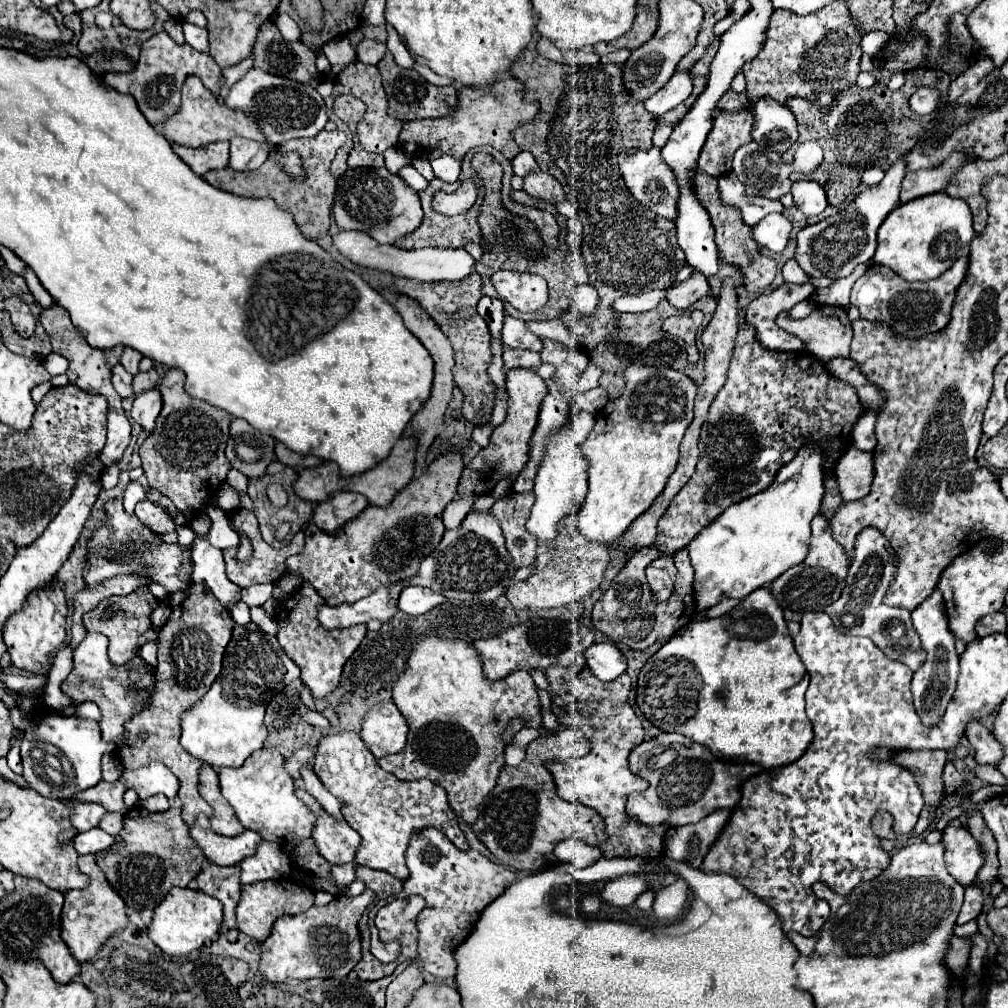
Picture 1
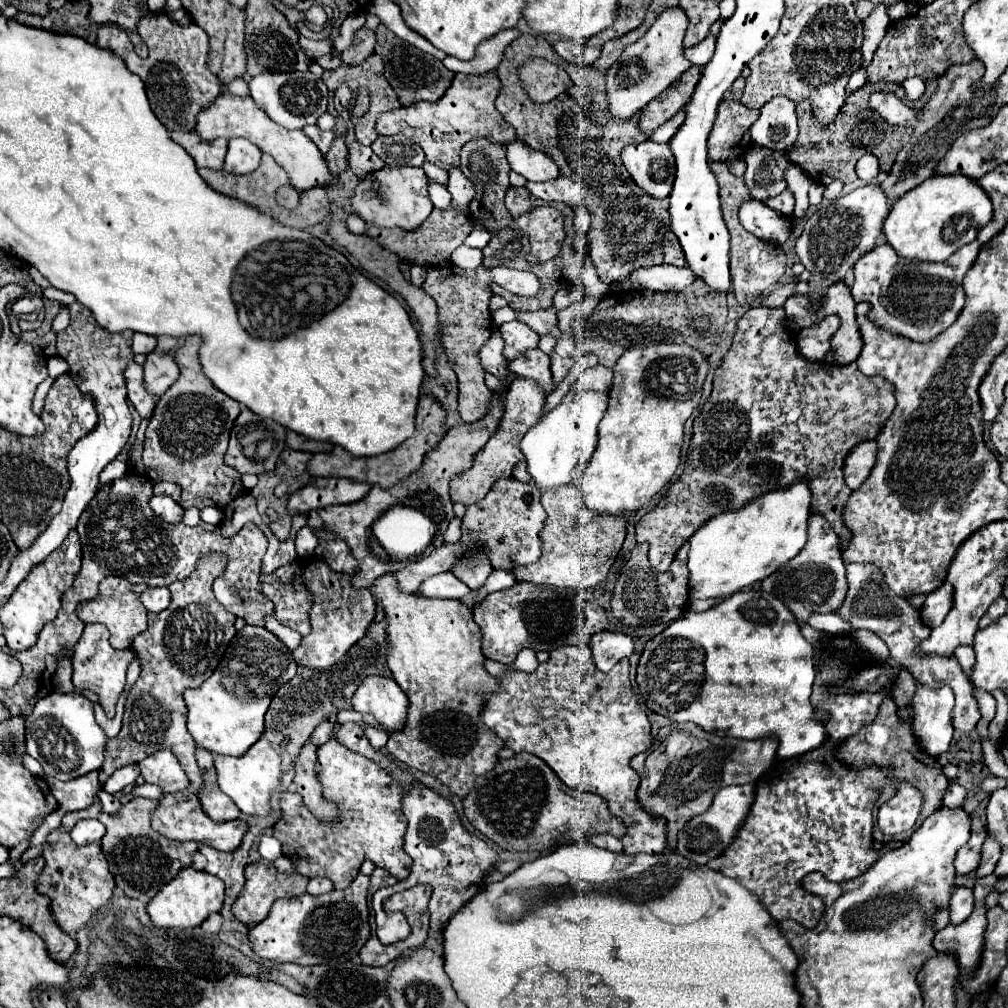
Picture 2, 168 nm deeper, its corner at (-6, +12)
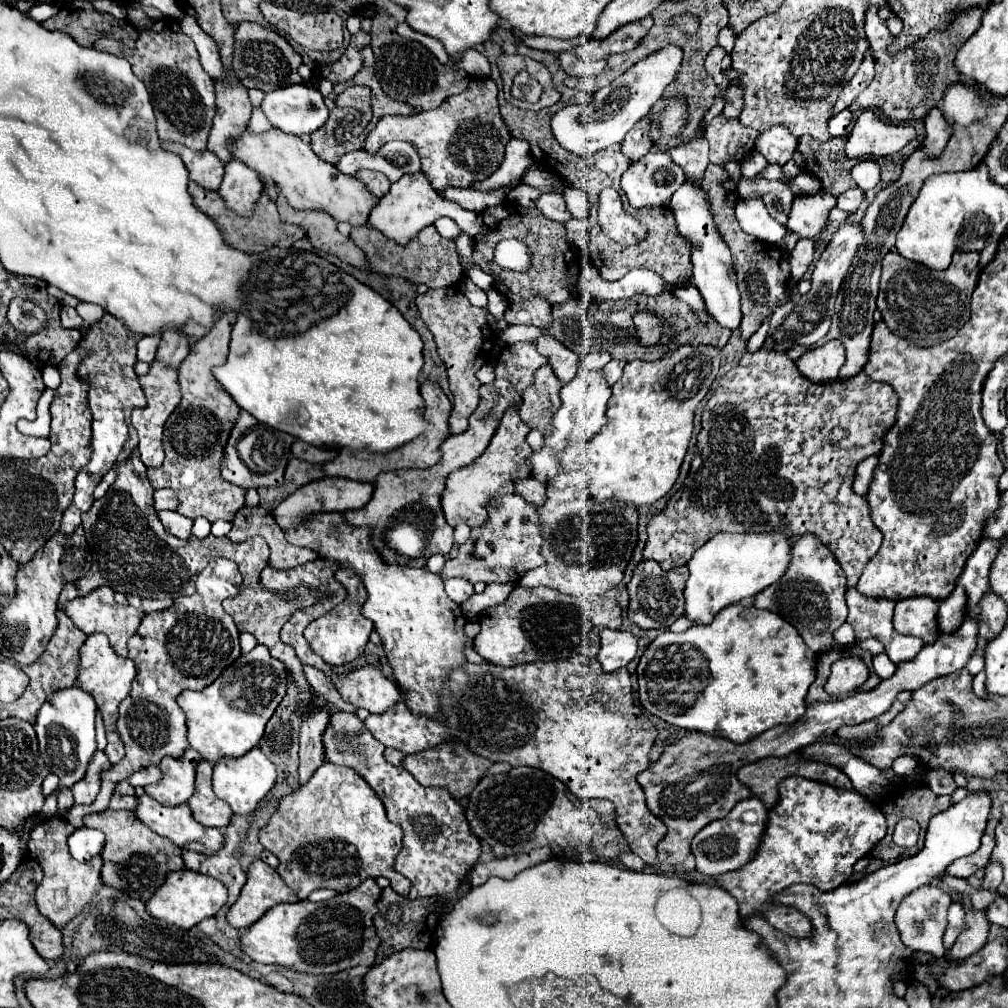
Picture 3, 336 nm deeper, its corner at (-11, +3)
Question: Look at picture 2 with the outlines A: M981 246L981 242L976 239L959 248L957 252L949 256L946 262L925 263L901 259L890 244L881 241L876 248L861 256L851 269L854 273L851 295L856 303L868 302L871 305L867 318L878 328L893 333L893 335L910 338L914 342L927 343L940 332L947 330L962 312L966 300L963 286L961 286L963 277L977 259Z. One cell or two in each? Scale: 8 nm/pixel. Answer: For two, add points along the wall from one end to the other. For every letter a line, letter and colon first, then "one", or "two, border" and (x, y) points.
A: one

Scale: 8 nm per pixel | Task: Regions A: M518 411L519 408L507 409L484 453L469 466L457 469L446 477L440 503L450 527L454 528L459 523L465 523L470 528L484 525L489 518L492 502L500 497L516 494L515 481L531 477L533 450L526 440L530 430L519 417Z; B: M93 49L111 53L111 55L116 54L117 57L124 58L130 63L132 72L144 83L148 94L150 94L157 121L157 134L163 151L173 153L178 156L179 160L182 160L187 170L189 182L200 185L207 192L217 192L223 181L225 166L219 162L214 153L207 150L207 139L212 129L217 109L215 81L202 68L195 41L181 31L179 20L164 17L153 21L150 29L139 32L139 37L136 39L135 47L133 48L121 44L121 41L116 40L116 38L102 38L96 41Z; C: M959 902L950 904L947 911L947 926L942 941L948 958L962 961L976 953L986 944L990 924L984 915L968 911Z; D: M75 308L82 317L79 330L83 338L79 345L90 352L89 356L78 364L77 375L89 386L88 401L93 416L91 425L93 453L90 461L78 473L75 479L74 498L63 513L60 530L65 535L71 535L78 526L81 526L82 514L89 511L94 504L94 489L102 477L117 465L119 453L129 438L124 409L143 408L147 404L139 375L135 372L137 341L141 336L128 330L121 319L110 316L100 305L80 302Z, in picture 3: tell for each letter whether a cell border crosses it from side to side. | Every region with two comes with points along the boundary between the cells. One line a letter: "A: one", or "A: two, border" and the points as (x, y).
A: one
B: two, border (161, 142), (172, 140), (194, 151), (206, 150)
C: two, border (966, 915), (961, 930), (957, 934), (952, 946), (947, 950)
D: two, border (106, 313), (94, 324), (83, 334)

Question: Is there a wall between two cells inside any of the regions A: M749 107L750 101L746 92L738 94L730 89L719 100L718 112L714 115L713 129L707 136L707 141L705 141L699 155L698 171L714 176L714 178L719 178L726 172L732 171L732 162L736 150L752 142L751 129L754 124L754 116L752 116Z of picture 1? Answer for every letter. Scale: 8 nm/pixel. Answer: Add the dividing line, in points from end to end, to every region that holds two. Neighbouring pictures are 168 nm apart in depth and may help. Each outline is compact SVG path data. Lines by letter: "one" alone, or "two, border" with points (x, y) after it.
A: two, border (748, 108), (734, 111), (718, 111)

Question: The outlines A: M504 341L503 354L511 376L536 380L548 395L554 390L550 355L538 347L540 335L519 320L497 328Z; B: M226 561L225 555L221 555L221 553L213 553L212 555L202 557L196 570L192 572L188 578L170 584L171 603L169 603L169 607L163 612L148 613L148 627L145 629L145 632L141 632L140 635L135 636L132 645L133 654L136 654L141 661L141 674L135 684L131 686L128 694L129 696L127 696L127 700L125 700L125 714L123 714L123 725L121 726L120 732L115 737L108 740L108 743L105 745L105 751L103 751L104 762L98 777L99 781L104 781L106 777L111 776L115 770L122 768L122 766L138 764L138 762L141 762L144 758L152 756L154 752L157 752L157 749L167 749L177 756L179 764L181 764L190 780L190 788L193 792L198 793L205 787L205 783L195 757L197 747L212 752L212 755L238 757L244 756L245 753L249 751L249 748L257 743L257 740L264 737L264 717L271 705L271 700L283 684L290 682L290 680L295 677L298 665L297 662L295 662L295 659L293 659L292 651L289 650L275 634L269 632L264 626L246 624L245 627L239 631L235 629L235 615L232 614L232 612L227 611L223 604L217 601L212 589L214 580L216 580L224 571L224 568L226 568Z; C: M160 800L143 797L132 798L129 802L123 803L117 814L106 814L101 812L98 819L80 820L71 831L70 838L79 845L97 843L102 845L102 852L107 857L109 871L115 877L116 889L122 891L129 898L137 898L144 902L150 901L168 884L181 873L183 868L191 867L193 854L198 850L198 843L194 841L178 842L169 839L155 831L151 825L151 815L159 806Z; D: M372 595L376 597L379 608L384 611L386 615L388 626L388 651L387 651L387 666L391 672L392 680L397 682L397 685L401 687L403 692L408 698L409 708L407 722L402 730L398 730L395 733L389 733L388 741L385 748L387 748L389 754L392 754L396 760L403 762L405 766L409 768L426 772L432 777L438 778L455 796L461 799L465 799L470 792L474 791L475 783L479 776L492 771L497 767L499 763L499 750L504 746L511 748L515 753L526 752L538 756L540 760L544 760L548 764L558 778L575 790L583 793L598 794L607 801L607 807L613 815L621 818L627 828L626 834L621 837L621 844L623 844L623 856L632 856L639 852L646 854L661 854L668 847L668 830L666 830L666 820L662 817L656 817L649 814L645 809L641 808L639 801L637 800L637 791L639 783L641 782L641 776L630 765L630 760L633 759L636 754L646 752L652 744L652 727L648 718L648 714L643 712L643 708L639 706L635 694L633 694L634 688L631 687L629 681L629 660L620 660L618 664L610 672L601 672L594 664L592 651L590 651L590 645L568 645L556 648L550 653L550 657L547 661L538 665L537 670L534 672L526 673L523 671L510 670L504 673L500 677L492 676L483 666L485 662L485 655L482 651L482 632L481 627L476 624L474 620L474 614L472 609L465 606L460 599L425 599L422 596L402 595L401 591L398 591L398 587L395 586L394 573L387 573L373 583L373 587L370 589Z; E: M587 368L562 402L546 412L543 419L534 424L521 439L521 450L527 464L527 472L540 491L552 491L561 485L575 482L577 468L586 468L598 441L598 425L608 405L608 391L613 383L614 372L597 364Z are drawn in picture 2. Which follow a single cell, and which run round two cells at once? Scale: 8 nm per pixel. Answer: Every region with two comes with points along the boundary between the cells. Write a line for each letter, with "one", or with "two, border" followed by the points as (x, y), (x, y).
A: two, border (537, 347), (530, 347), (507, 362)
B: two, border (237, 631), (208, 678), (182, 694), (187, 710), (186, 730), (198, 746)
C: two, border (98, 819), (105, 828), (105, 833), (100, 843)
D: two, border (500, 677), (500, 685), (497, 690), (485, 697), (480, 717), (506, 745)
E: two, border (573, 387), (578, 390), (594, 390), (607, 393)

